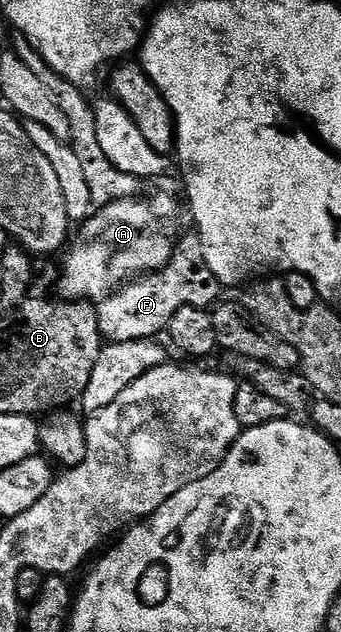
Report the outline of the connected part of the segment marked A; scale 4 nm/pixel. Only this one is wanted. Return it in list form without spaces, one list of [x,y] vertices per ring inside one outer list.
[[[169,193],[144,197],[112,201],[110,205],[100,206],[88,219],[80,222],[78,229],[81,230],[78,233],[76,230],[64,254],[65,270],[61,273],[62,294],[60,293],[62,298],[73,303],[100,303],[130,279],[155,273],[169,262],[183,233],[182,202],[177,202]]]

